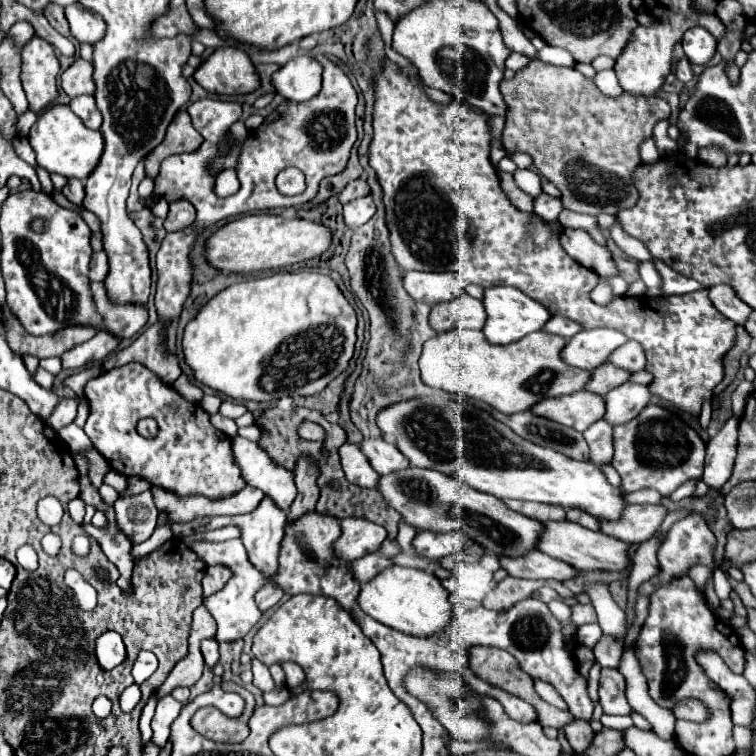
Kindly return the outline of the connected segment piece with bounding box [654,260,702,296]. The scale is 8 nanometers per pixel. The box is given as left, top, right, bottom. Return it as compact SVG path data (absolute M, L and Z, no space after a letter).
M654 260L654 266L656 270L660 272L662 276L662 290L666 296L672 296L672 294L690 294L690 292L698 292L702 290L702 286L692 280L692 278L686 278L678 272L674 272L670 266L666 266L664 262L658 262Z

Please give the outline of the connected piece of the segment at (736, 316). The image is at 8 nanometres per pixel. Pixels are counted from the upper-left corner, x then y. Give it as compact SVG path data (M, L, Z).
M712 286L710 300L726 318L730 318L736 324L744 324L748 314L752 312L750 306L746 306L746 302L742 302L738 298L738 294L734 294L734 290L730 290L730 286Z

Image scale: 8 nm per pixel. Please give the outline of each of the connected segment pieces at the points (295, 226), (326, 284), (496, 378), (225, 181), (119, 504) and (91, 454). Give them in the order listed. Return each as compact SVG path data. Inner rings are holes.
M252 214L232 220L222 228L218 228L204 242L204 258L216 270L256 272L310 260L322 254L322 250L328 250L328 246L330 246L330 230L326 230L326 226L318 222L298 218L286 220L282 216L270 216L270 214Z
M300 272L300 274L274 274L270 278L260 278L252 282L238 282L216 294L208 304L202 306L202 310L186 324L184 338L182 338L182 350L184 350L184 362L192 368L194 378L208 388L222 392L234 400L254 400L254 402L274 402L280 396L310 396L320 390L332 378L336 378L340 372L348 368L348 360L354 354L354 342L356 342L356 314L354 308L348 304L348 300L342 296L338 286L332 278L316 272Z
M452 328L446 332L437 332L434 338L424 342L420 356L420 372L422 380L428 386L442 388L452 394L466 394L488 402L492 408L504 414L516 414L522 410L530 410L536 402L550 396L562 396L582 390L590 372L578 370L576 366L568 366L562 362L560 352L566 346L566 338L554 336L548 332L532 332L522 340L506 346L492 346L484 338L480 330L472 328ZM550 372L550 380L544 382L542 376ZM540 382L542 390L532 392L532 384Z
M230 168L230 170L224 170L224 172L216 178L214 192L216 192L220 198L226 198L226 196L236 194L238 188L240 188L240 182L238 182L236 168Z
M150 490L136 496L120 496L114 502L114 510L116 510L118 526L134 544L144 542L152 536L156 528L158 510Z
M94 448L80 450L80 452L76 452L76 454L80 454L80 456L86 458L86 462L88 462L88 476L92 478L92 485L99 489L100 486L104 484L104 476L108 474L110 464L108 464L108 462L100 456L100 452L96 452Z

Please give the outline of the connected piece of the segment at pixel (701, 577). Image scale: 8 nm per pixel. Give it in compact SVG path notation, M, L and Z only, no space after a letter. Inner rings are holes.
M696 564L696 566L692 566L692 568L688 570L688 576L696 582L696 586L704 588L704 584L706 584L706 580L708 580L708 576L710 576L710 568L708 568L708 566L702 566L702 564Z

